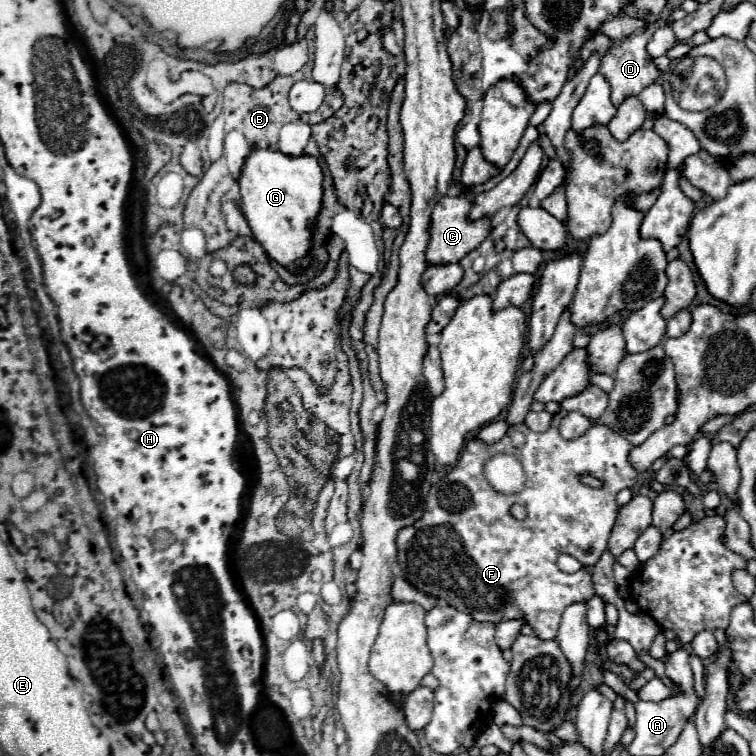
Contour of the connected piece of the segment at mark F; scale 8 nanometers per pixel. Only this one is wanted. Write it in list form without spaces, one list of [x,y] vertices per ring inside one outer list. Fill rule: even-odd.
[[[588,385],[578,395],[572,395],[560,403],[560,411],[554,415],[552,425],[544,433],[530,431],[526,425],[512,425],[508,427],[508,433],[492,445],[482,443],[480,439],[470,439],[458,459],[458,463],[450,469],[450,473],[430,489],[426,511],[420,521],[416,521],[412,527],[404,527],[398,533],[398,563],[406,575],[406,579],[420,591],[430,593],[434,597],[446,599],[450,605],[454,605],[458,611],[466,611],[476,621],[488,621],[488,623],[500,623],[508,619],[524,619],[540,639],[554,639],[558,633],[558,625],[562,619],[562,613],[572,603],[586,603],[594,595],[592,577],[588,571],[576,571],[576,573],[562,573],[556,565],[556,559],[560,553],[576,557],[582,565],[594,565],[600,555],[608,547],[608,537],[614,527],[618,505],[616,495],[618,491],[632,487],[638,479],[638,471],[632,467],[628,455],[634,449],[628,439],[622,435],[616,435],[606,425],[594,423],[590,429],[576,437],[576,439],[564,439],[558,431],[560,421],[572,413],[578,411],[586,419],[598,419],[604,409],[608,407],[608,393],[604,393],[596,385]],[[512,433],[524,433],[526,443],[522,447],[514,447],[510,437]],[[508,453],[522,459],[524,471],[528,471],[528,481],[520,493],[514,495],[500,495],[494,491],[494,487],[484,479],[484,463],[492,455]],[[590,475],[598,479],[600,487],[582,485],[580,477]],[[512,503],[520,503],[526,507],[528,517],[524,521],[518,521],[510,515]]]

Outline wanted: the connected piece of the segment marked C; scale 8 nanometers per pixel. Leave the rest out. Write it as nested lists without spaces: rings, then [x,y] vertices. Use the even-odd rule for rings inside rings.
[[[464,195],[444,197],[436,203],[436,207],[432,211],[432,239],[428,243],[428,267],[458,263],[466,253],[474,251],[484,241],[484,237],[490,233],[488,219],[468,221],[470,207],[472,207],[472,203]]]

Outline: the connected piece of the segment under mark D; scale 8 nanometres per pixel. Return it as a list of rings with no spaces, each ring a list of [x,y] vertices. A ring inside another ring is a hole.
[[[677,9],[671,13],[671,15],[664,20],[658,20],[654,25],[650,25],[648,29],[644,31],[638,31],[634,35],[630,35],[626,41],[612,41],[610,37],[606,35],[596,35],[592,41],[588,41],[581,49],[580,58],[587,59],[587,56],[591,54],[594,49],[602,55],[602,63],[600,63],[600,73],[606,77],[606,81],[610,83],[610,99],[614,103],[614,107],[618,107],[626,97],[630,95],[638,95],[644,87],[648,87],[652,81],[656,81],[660,77],[660,71],[654,67],[650,55],[646,53],[646,43],[650,41],[652,37],[652,31],[655,31],[658,27],[671,26],[674,21],[684,18],[687,13],[682,9]],[[616,45],[616,53],[608,53],[608,47]]]

